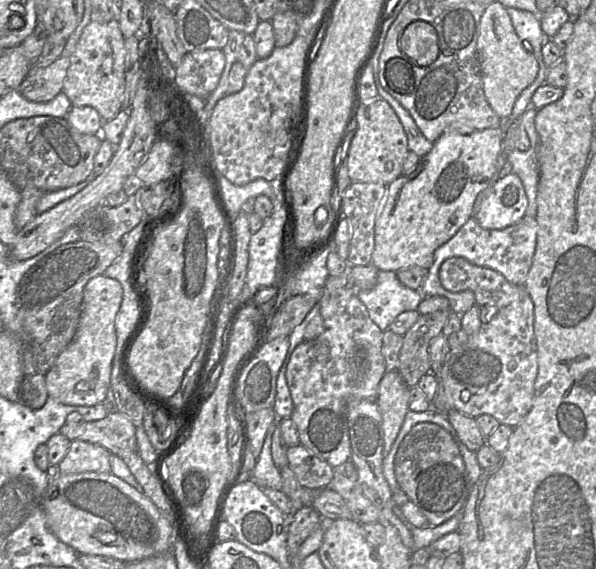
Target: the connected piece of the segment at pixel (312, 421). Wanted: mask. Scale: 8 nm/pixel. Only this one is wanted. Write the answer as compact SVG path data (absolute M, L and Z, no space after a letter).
M323 293L320 314L324 320L324 331L313 340L303 340L294 349L286 369L287 385L293 401L291 419L298 431L300 444L326 461L333 468L350 459L351 443L346 418L346 406L350 399L375 399L379 383L386 373L382 355L383 331L369 317L367 308L357 294L348 298Z

